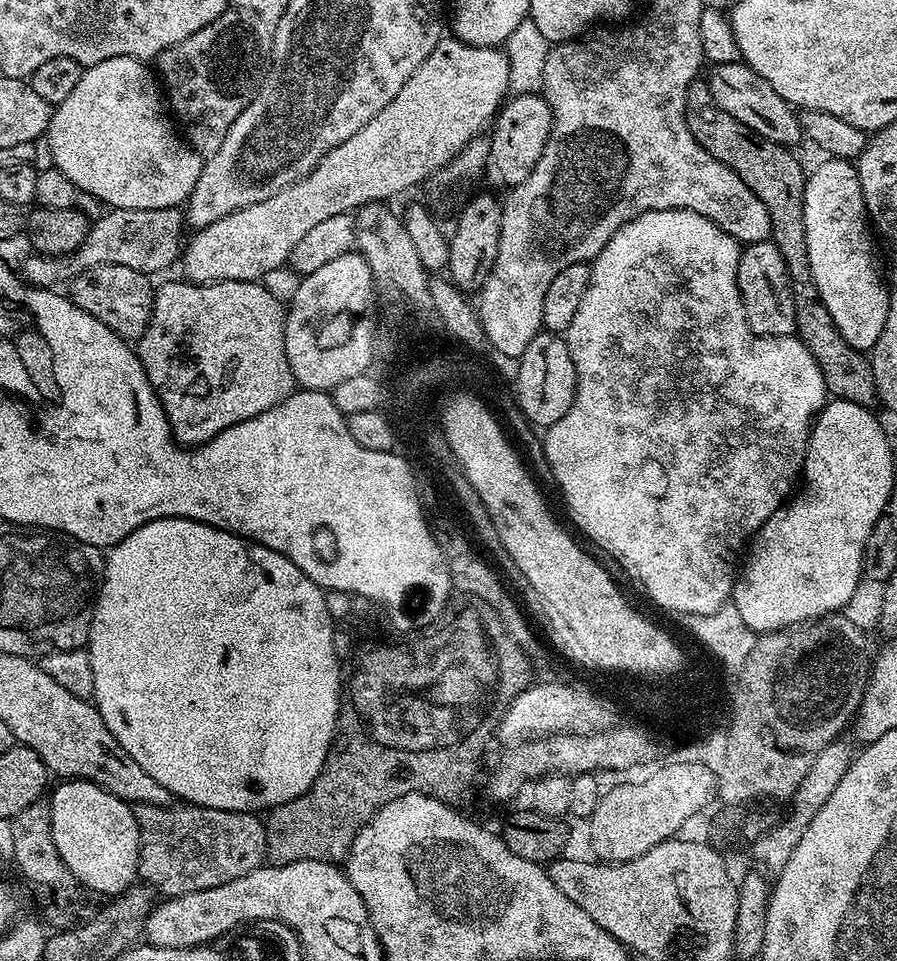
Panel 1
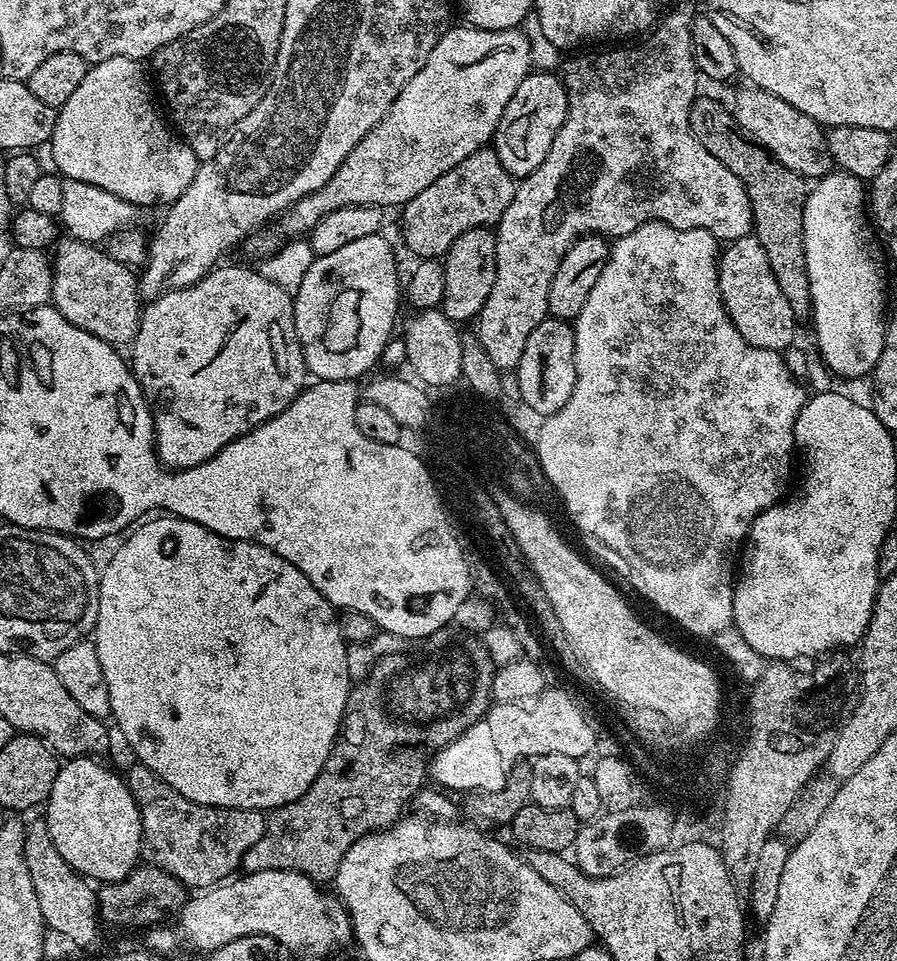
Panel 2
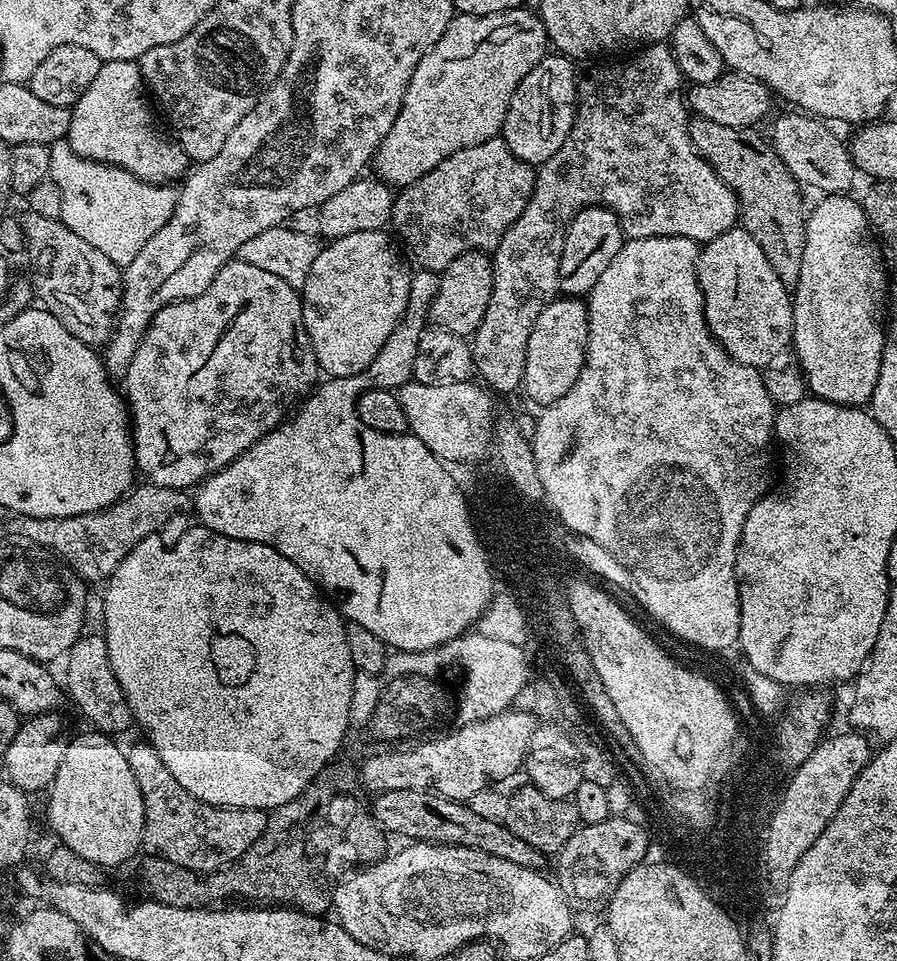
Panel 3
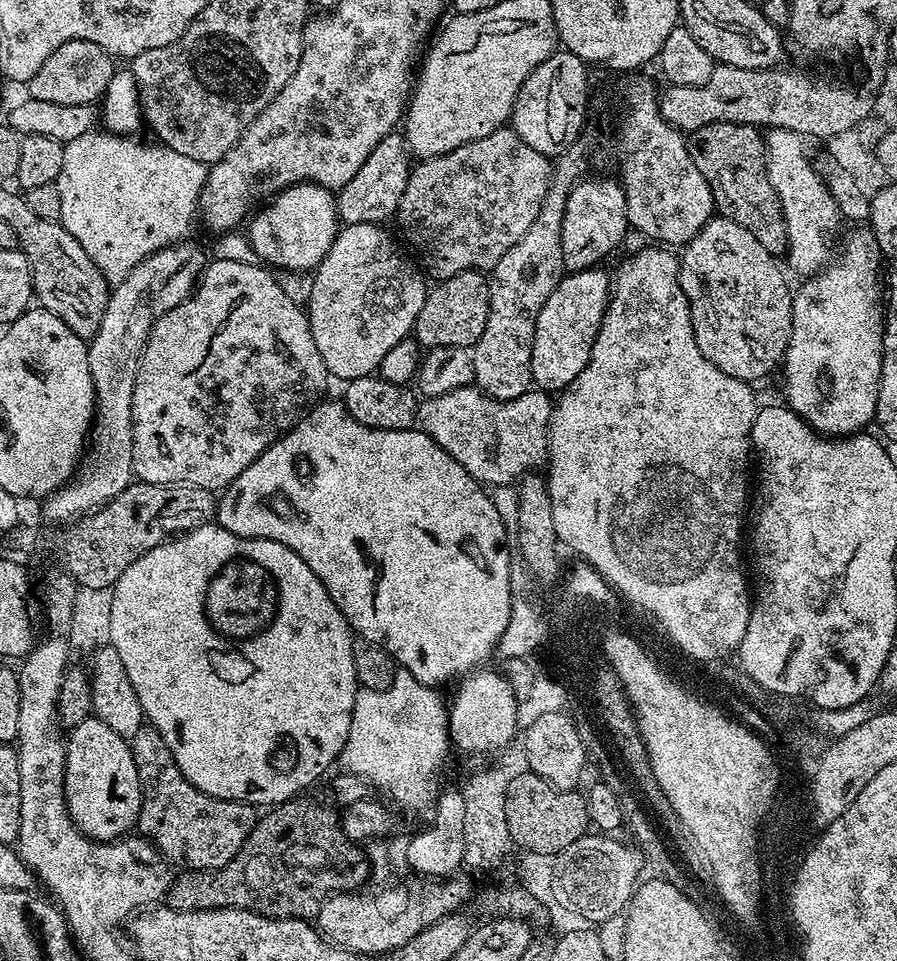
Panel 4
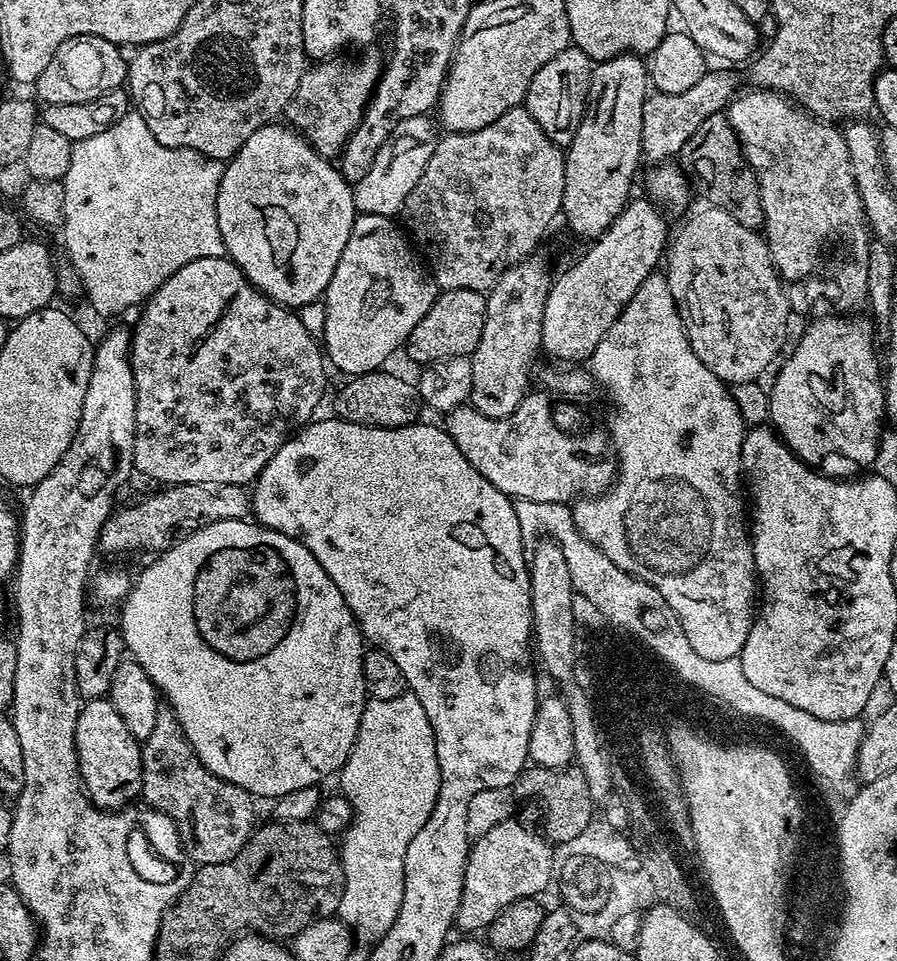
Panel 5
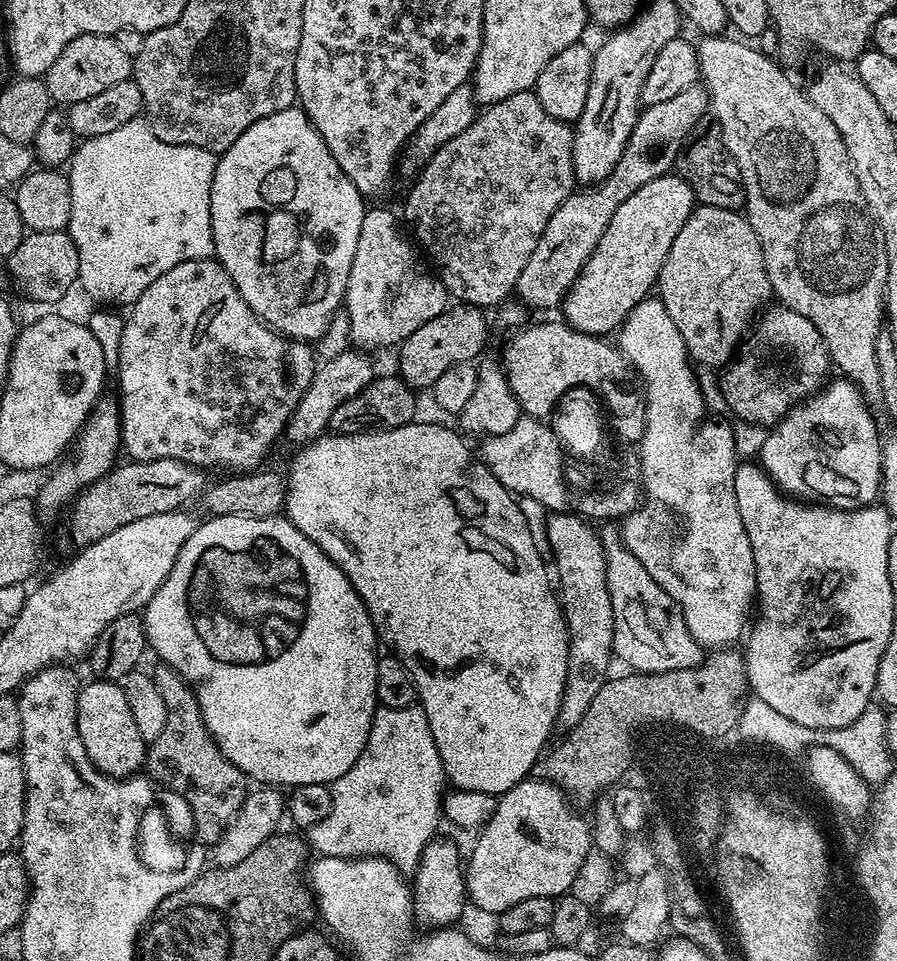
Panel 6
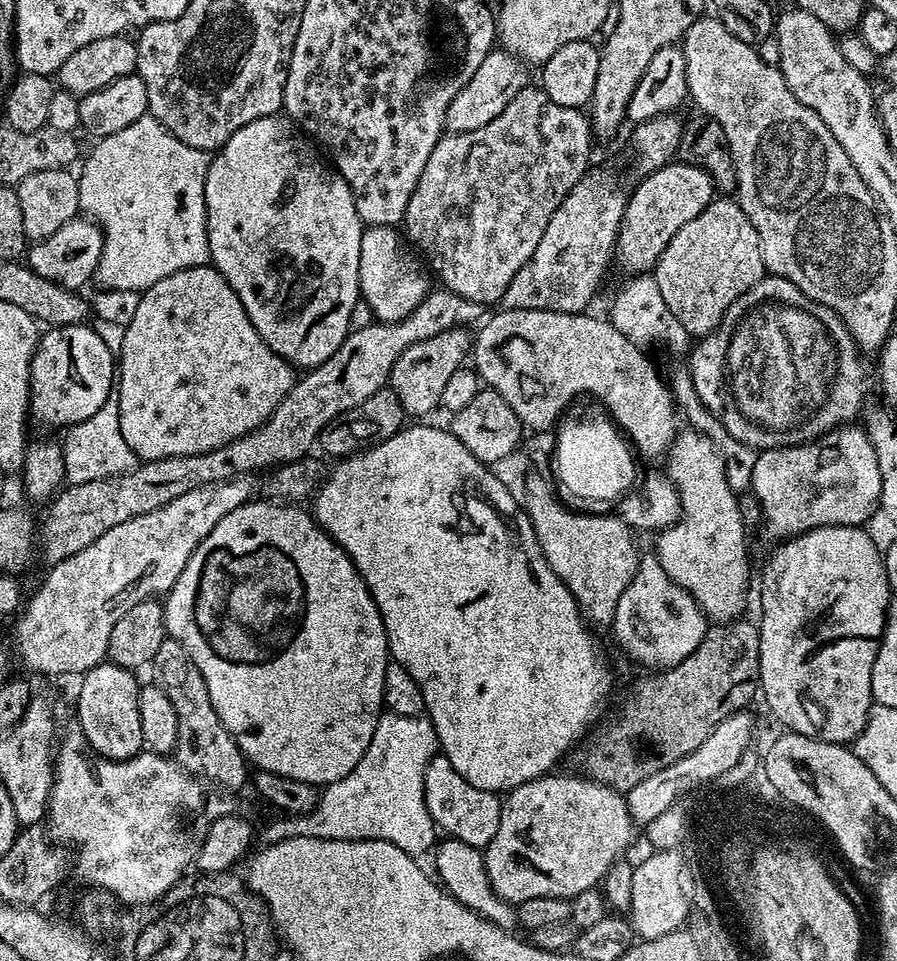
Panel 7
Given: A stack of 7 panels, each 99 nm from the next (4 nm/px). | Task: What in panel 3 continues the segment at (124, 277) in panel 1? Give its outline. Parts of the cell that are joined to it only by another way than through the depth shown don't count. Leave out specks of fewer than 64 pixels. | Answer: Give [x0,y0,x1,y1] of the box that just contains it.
[23,211,124,346]

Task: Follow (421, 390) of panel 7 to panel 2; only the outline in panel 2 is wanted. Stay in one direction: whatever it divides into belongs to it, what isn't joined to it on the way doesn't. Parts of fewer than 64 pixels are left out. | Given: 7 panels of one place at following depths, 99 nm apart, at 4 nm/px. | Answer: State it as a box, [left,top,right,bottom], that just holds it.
[442,227,497,322]

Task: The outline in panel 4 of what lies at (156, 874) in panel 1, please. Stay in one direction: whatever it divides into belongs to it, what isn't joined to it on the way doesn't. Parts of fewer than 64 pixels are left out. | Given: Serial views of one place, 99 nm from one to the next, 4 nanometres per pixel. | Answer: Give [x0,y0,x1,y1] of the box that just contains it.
[130,728,257,870]

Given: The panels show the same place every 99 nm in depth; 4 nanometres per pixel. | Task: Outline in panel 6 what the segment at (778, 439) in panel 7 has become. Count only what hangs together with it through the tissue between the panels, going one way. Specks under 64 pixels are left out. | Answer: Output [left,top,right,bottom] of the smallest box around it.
[720,307,830,426]

